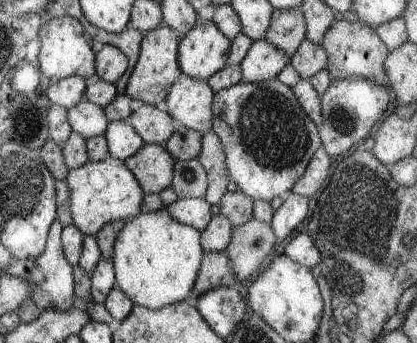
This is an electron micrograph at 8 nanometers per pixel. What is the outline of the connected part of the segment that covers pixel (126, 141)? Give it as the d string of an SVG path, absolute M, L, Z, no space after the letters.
M124 120L109 122L104 136L110 155L120 160L132 156L144 144L141 136Z

